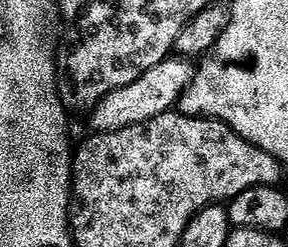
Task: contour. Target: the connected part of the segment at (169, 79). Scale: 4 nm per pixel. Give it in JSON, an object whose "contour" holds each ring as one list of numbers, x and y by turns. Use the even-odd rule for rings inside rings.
{"contour":[[181,57,164,59,159,65,155,65,155,69,147,69,147,73,139,77,139,81,103,96,88,116,92,130,97,133,118,131,166,115,180,104,181,96,193,82,194,74,195,67,192,62]]}

